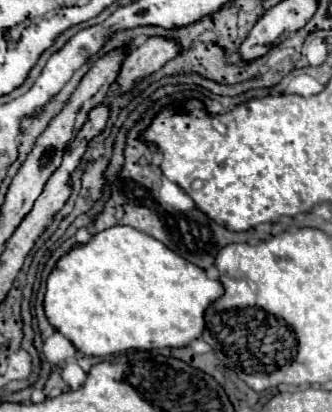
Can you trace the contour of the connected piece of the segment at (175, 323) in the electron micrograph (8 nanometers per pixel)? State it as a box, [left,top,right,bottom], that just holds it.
[43,225,223,357]

